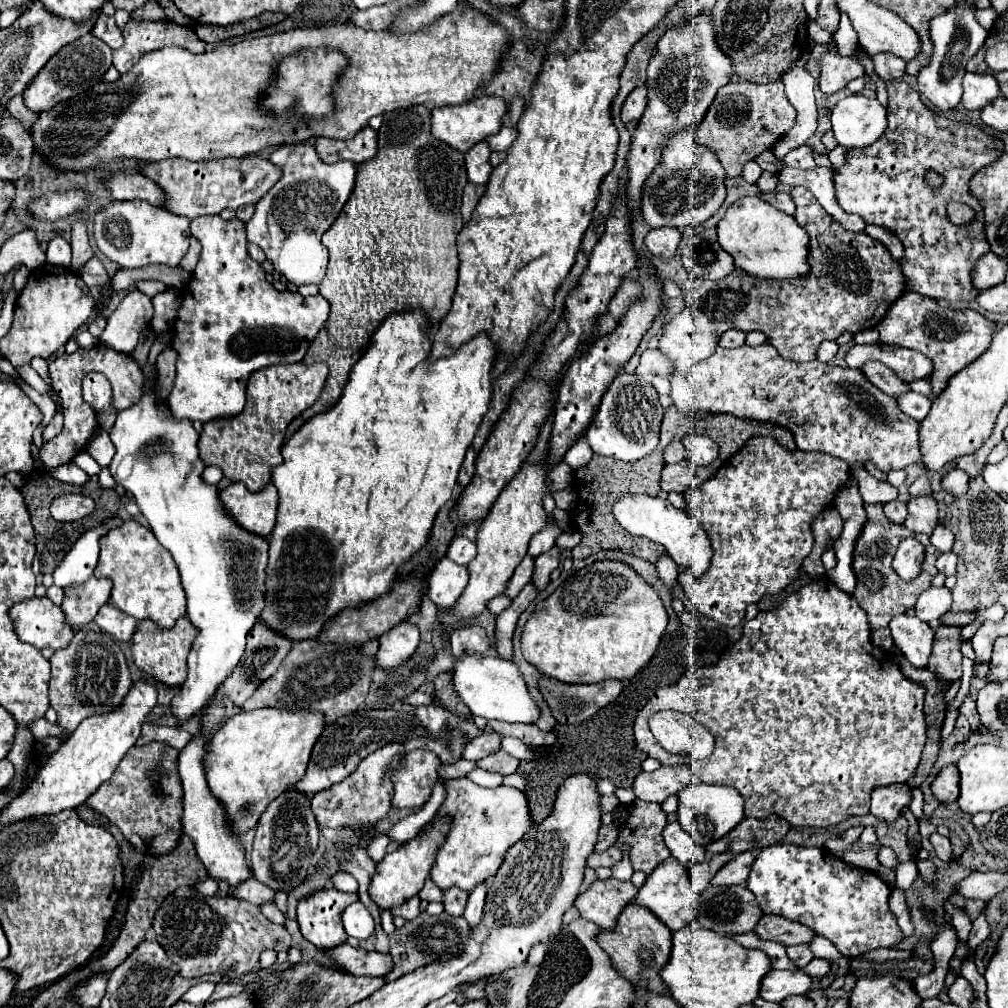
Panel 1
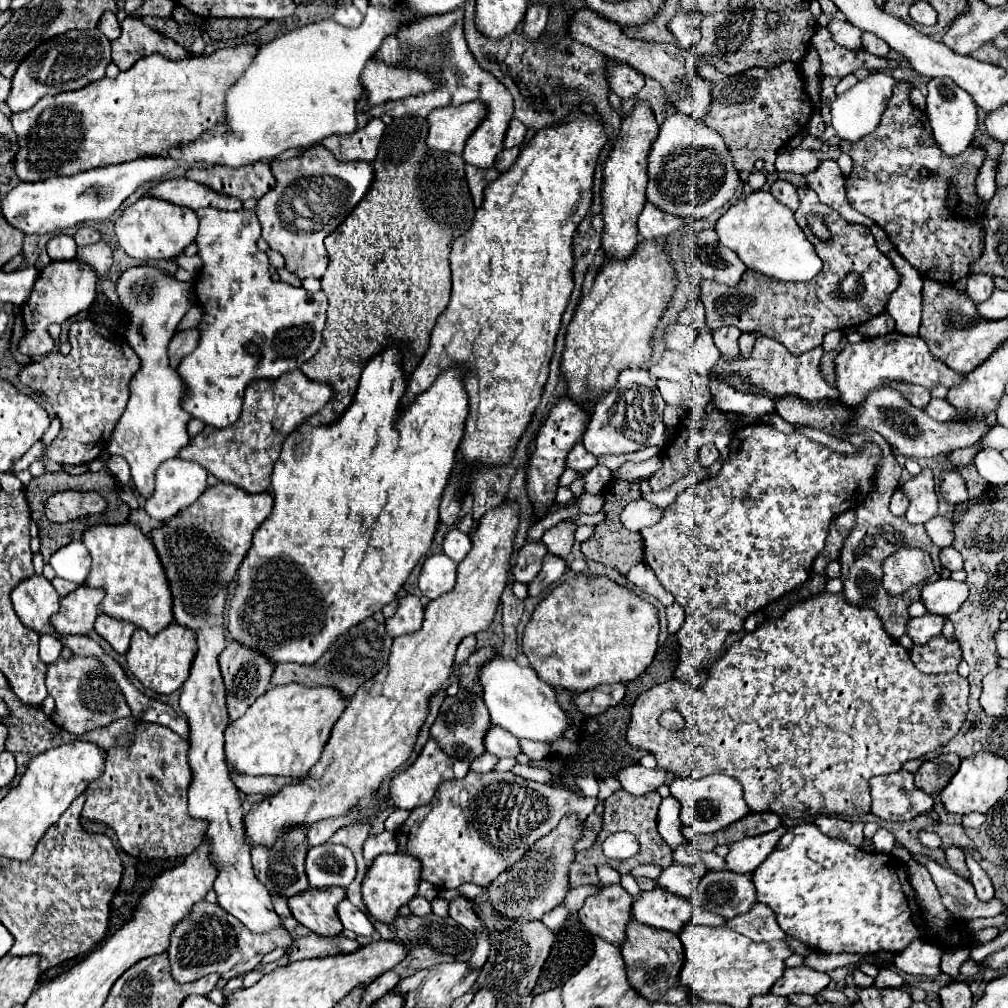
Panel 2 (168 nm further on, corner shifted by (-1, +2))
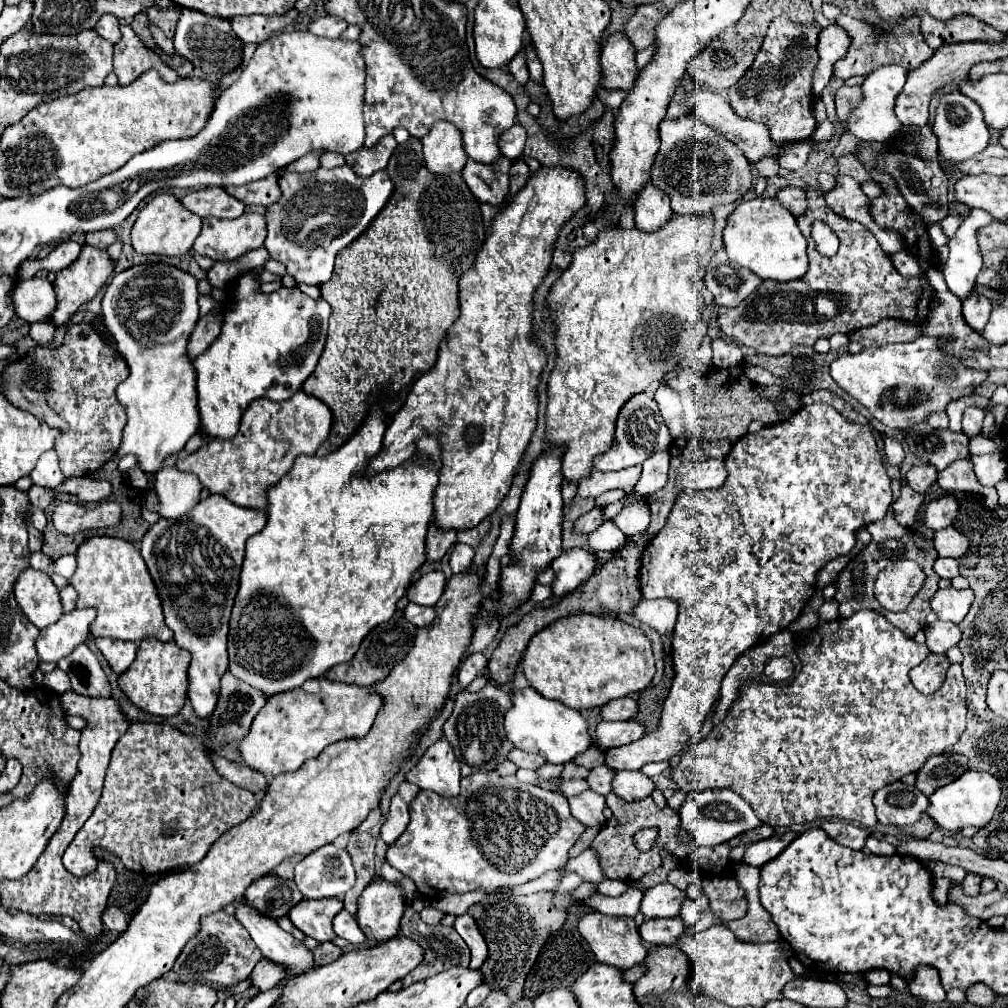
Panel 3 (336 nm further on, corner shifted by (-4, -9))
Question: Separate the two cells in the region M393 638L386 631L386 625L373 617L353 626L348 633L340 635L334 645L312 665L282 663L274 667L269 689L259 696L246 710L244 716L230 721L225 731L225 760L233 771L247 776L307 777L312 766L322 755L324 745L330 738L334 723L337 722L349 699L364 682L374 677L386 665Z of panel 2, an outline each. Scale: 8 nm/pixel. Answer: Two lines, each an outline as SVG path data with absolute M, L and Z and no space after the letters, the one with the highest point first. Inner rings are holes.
M373 617L353 626L348 633L340 635L334 645L312 665L282 663L274 667L269 687L283 684L299 683L308 687L334 687L351 699L351 696L364 682L374 677L386 665L393 638L386 631L386 625L377 622Z
M299 683L269 687L244 716L230 721L226 728L227 765L240 775L307 777L348 703L349 698L334 687L308 687Z

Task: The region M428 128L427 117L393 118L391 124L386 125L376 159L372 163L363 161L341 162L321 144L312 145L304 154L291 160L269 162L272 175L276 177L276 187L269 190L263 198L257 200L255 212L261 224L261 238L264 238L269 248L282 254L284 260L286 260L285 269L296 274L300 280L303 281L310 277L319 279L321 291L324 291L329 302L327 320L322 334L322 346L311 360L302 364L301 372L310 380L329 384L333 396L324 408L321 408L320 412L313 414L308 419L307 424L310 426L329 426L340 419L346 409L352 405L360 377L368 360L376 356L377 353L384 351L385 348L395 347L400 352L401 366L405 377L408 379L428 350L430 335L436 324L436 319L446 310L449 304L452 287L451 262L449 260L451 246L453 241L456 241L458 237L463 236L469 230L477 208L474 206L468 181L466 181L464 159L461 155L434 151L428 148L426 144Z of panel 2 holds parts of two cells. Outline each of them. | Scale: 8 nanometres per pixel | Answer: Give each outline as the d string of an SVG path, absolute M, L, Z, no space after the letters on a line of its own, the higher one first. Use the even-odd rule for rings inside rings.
M417 116L393 118L391 124L388 126L386 125L376 159L371 163L375 173L372 187L368 189L364 199L362 199L361 203L350 212L350 215L347 216L346 220L344 220L344 222L342 222L342 224L325 239L325 248L328 251L329 264L325 274L323 274L320 279L320 287L321 291L324 291L324 294L326 294L329 302L329 308L327 308L327 320L322 334L322 346L311 360L302 364L301 372L303 372L307 378L310 378L310 380L329 384L332 388L333 396L330 401L325 404L324 408L321 408L320 412L313 414L313 416L308 419L307 424L310 426L329 426L340 419L344 412L346 412L346 409L352 405L354 395L356 395L358 389L360 377L368 360L376 356L377 353L384 351L385 348L395 347L397 351L400 352L401 366L405 377L408 379L414 372L416 366L418 366L420 359L424 357L424 354L428 350L430 335L436 324L436 319L438 319L438 316L446 310L449 304L452 287L451 262L449 260L451 246L453 241L456 241L458 237L463 236L463 234L469 230L477 208L474 206L468 181L466 181L464 159L461 155L434 151L428 148L428 145L426 144L428 128L427 117Z
M321 144L312 145L301 156L291 160L269 162L269 165L272 175L276 177L276 187L257 200L255 212L261 224L261 238L264 238L269 248L282 254L286 260L285 269L296 274L300 280L310 277L320 280L329 264L325 239L364 199L374 181L374 167L371 163L363 161L341 162Z

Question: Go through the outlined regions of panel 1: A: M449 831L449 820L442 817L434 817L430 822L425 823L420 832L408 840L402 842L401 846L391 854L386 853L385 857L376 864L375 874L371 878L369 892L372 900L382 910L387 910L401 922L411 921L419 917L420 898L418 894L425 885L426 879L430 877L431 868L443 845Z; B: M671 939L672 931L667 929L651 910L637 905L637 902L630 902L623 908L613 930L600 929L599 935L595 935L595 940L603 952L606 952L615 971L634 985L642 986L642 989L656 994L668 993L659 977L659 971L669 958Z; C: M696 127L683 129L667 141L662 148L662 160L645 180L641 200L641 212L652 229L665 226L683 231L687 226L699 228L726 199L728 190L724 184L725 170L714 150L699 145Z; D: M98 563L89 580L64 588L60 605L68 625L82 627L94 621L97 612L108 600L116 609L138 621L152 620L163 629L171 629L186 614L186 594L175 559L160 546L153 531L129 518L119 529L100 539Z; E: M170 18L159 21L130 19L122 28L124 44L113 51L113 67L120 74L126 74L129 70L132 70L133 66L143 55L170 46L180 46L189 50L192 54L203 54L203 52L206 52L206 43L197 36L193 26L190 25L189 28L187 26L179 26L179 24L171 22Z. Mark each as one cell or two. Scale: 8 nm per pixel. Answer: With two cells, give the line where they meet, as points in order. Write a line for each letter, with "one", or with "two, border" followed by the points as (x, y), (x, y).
A: two, border (417, 895), (415, 894), (405, 901), (387, 908)
B: one
C: one
D: two, border (93, 575), (96, 577), (106, 577), (111, 580), (110, 599)
E: one

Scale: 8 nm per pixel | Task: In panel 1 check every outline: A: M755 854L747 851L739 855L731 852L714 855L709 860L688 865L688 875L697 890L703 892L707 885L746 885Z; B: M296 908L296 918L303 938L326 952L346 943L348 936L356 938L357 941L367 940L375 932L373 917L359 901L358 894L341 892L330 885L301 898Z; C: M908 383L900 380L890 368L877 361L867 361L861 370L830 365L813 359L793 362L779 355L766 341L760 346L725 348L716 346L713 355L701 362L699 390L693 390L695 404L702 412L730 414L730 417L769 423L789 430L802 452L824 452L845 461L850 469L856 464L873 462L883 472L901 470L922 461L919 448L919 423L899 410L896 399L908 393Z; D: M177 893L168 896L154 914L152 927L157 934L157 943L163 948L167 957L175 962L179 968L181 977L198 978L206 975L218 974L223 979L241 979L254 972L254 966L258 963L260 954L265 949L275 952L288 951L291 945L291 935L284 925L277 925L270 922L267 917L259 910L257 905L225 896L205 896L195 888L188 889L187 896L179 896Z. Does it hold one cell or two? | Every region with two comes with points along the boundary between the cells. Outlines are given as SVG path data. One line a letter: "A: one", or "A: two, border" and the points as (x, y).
A: two, border (736, 855), (714, 874), (709, 882), (710, 884)
B: two, border (358, 901), (351, 903), (341, 914), (341, 923), (348, 935)
C: two, border (859, 371), (884, 393), (891, 395), (895, 399)
D: one

